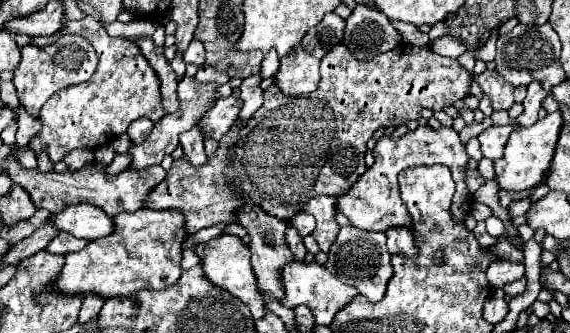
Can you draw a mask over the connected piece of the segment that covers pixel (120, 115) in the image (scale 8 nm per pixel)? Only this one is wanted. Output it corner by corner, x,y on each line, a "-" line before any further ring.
85,16
79,22
67,22
65,30
57,32
57,36
63,34
85,36
95,48
99,64
91,80
63,88
61,92
57,92
57,96
51,96
45,108
41,108
39,120
43,128
41,134
31,140
29,148
33,148
37,154
47,152
51,162
59,162
67,152
75,148
95,150
103,144
109,144
113,138
125,134
129,124
141,116
157,122
167,114
161,104
157,74
153,72
137,44
127,38
111,38
91,16

